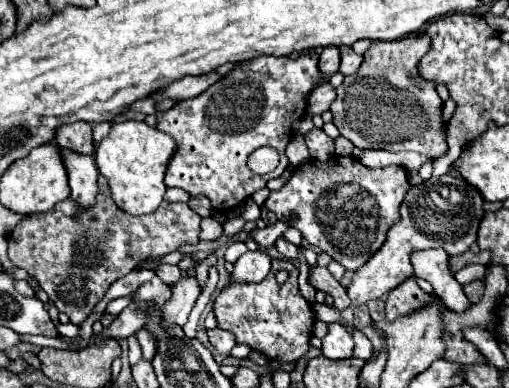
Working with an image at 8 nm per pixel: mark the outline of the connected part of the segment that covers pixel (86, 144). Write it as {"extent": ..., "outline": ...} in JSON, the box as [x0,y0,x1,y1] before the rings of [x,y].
{"extent":[56,122,94,154],"outline":[[[72,122],[60,126],[56,130],[56,144],[62,148],[70,148],[80,154],[92,154],[94,140],[92,140],[92,124],[90,122]]]}

